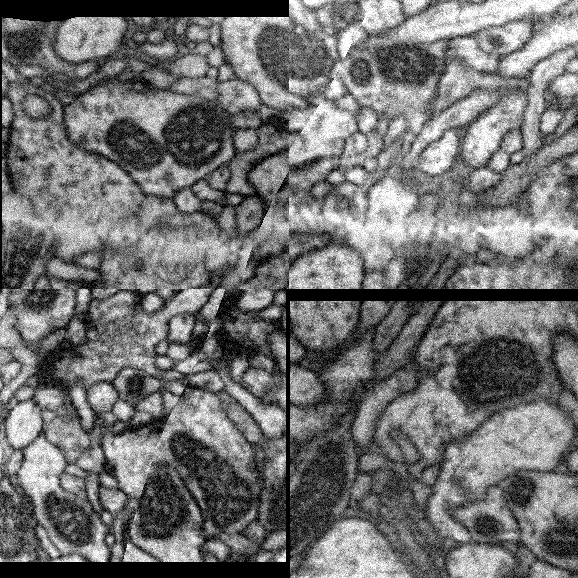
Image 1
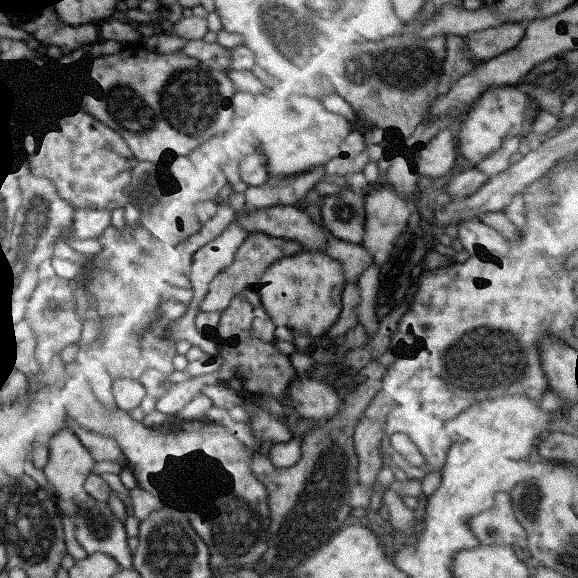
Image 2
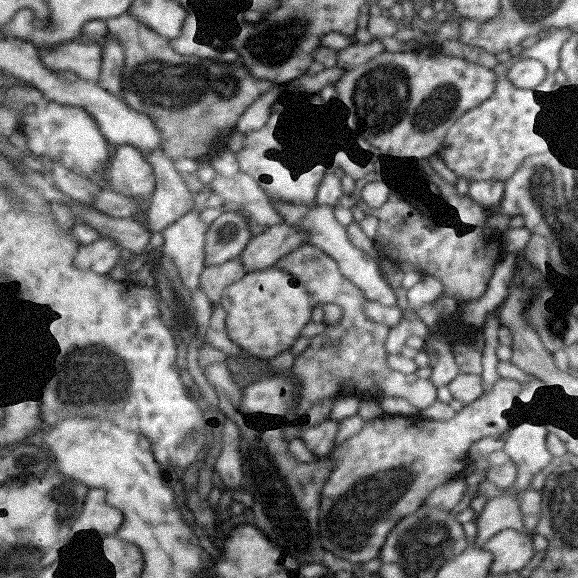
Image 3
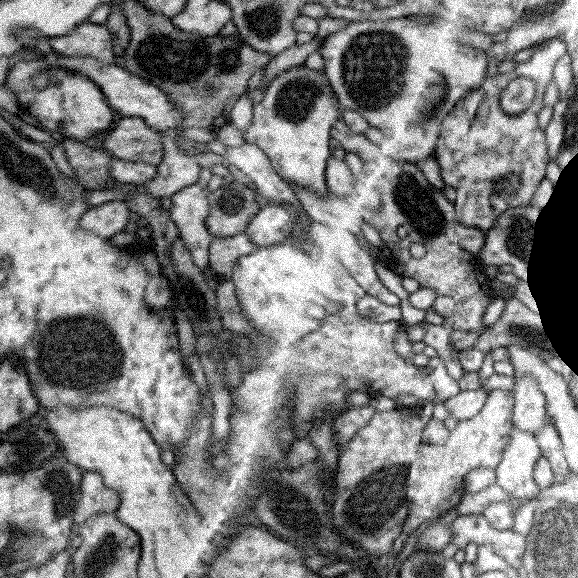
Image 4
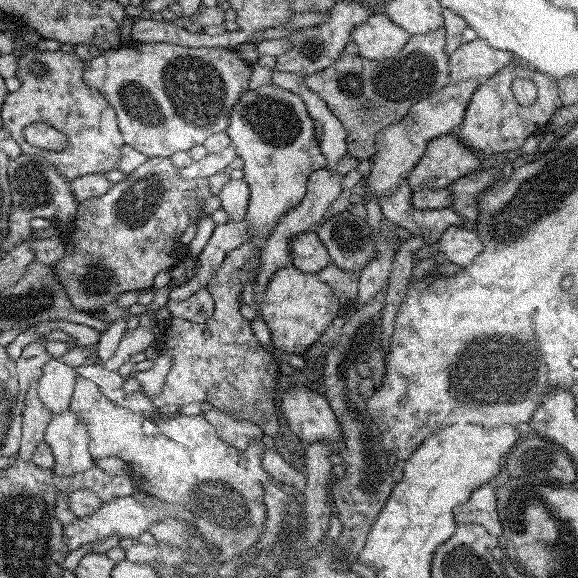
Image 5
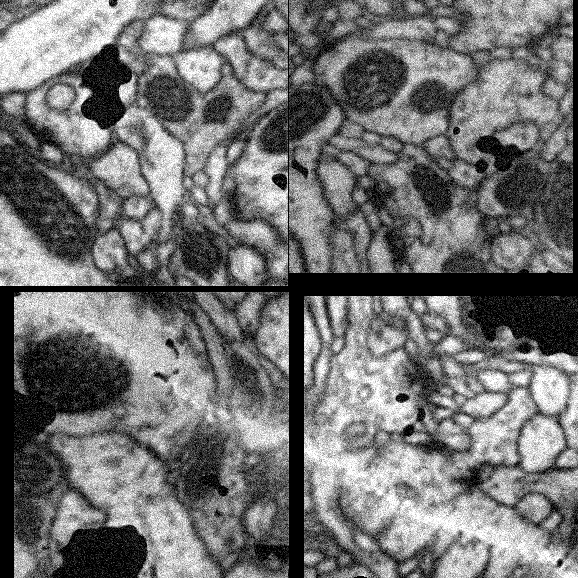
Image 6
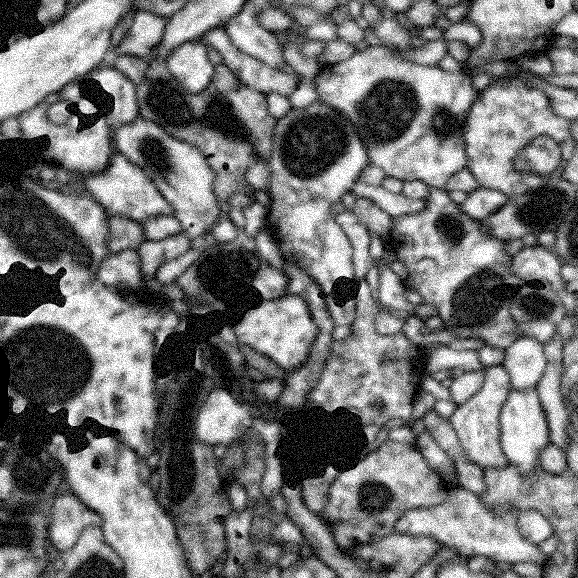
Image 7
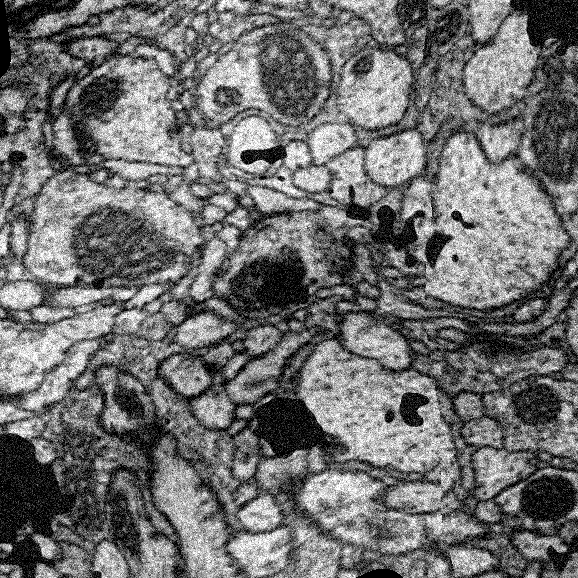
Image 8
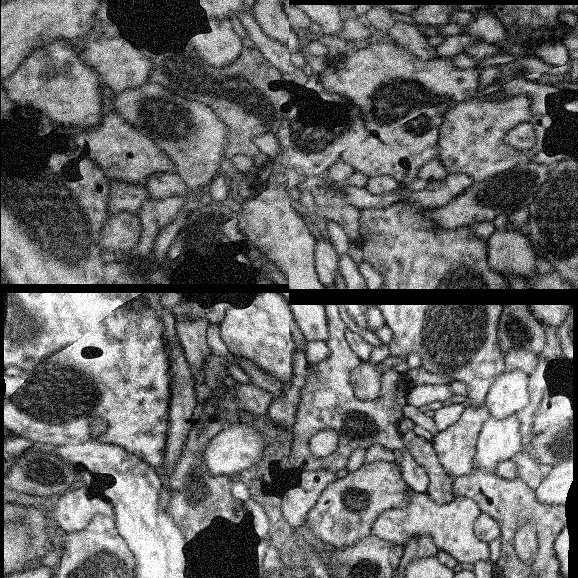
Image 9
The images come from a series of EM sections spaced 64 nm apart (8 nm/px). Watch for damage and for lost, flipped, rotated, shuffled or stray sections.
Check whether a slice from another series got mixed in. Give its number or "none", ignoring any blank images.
8

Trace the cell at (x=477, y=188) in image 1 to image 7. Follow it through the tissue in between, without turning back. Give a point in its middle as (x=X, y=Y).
(x=157, y=228)

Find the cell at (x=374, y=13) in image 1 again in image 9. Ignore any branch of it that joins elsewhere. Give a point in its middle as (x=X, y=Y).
(x=217, y=42)

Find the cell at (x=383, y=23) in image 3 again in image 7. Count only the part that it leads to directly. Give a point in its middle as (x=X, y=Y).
(x=348, y=32)

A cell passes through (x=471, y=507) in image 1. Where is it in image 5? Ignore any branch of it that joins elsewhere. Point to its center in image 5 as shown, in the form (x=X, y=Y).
(x=480, y=509)

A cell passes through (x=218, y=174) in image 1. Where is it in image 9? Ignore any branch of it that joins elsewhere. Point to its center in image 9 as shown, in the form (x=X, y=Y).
(x=338, y=172)

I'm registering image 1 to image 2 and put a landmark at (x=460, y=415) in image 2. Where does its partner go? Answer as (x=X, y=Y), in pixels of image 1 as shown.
(x=480, y=426)

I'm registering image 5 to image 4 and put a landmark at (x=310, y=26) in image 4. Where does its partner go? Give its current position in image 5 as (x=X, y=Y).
(x=260, y=50)

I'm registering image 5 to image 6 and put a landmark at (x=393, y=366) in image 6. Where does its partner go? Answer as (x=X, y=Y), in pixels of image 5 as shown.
(x=182, y=328)

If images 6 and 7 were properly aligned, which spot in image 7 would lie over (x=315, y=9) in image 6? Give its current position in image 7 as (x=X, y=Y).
(x=315, y=26)

